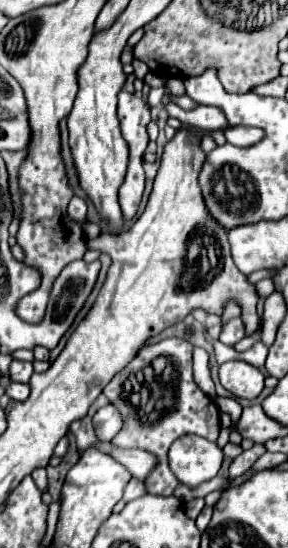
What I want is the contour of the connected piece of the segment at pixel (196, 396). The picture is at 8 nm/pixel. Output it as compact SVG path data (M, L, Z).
M181 338L143 346L135 360L105 386L105 396L123 414L123 428L111 444L117 448L141 448L155 454L161 462L163 474L171 474L167 462L171 442L185 434L217 438L221 430L217 406L193 382L191 356L193 346Z

